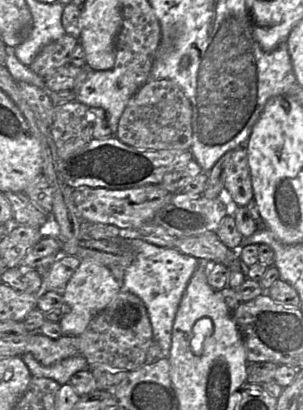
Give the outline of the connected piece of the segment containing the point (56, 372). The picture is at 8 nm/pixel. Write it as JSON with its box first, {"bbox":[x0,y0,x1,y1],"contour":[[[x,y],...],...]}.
{"bbox":[22,354,89,385],"contour":[[[31,354],[23,355],[22,359],[32,377],[50,378],[60,385],[69,383],[71,377],[78,371],[89,369],[87,360],[80,354],[61,360],[51,366],[43,366]]]}

